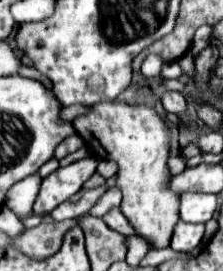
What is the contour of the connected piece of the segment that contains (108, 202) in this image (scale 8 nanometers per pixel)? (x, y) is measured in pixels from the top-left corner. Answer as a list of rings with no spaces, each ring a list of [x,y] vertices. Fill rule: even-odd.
[[[111,187],[111,189],[109,189],[109,191],[95,203],[95,207],[89,211],[89,215],[103,217],[109,209],[119,207],[119,203],[121,203],[121,191],[119,191],[117,187]]]

